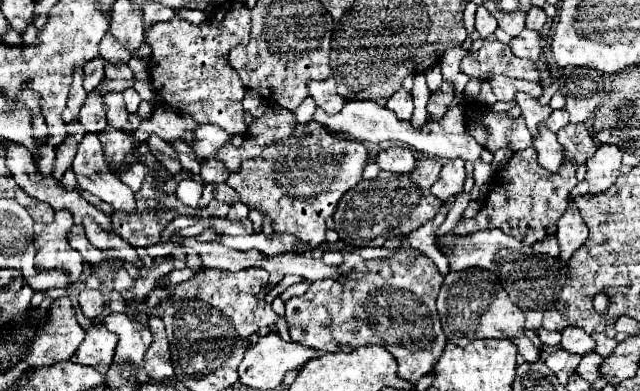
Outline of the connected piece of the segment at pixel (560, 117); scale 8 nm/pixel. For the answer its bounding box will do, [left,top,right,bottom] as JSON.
[545,109,569,133]

